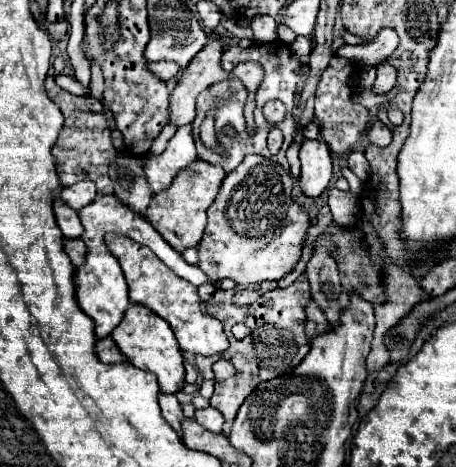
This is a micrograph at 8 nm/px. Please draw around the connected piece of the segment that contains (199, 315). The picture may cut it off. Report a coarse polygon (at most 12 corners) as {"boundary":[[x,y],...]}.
{"boundary":[[105,235],[131,303],[165,319],[183,351],[229,347],[195,285],[149,247]]}

